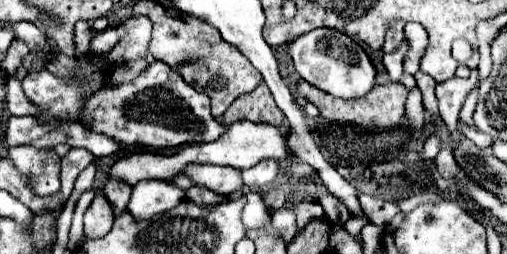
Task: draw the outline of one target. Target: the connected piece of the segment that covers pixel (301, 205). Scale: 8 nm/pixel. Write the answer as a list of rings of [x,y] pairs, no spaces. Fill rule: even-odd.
[[[289,202],[287,204],[297,218],[297,234],[311,222],[311,218],[321,218],[325,214],[319,202]]]

